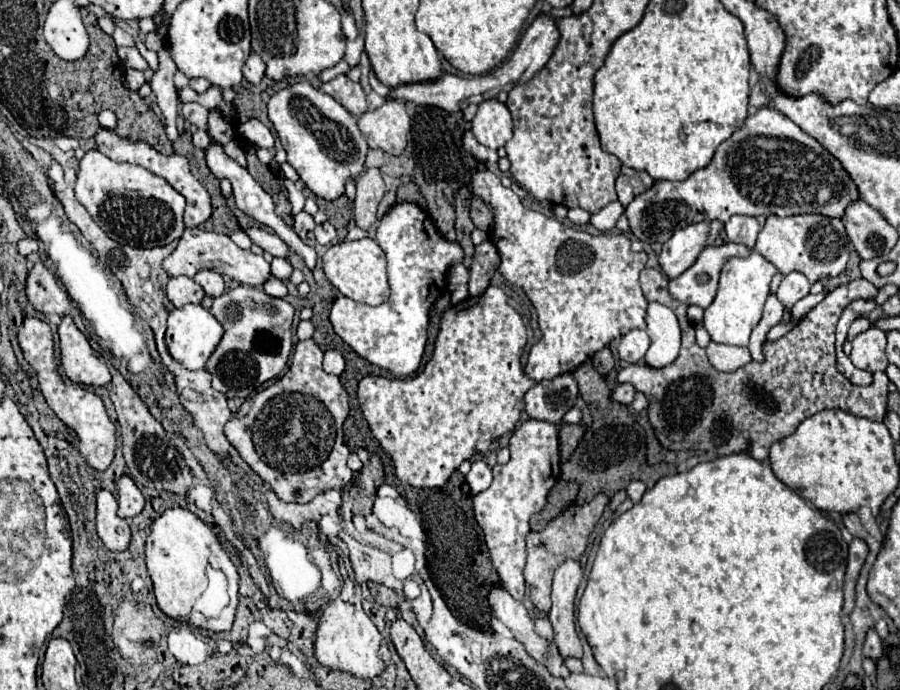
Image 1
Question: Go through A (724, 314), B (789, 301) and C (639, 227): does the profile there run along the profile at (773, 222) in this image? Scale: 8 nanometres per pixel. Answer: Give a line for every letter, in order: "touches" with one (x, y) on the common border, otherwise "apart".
A: touches (767, 259)
B: touches (799, 272)
C: touches (804, 214)

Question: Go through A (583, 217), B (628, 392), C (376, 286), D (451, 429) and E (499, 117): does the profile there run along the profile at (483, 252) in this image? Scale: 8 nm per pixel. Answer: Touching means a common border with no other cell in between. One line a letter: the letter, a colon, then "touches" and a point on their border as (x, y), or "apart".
A: apart
B: apart
C: apart
D: touches (480, 294)
E: apart

